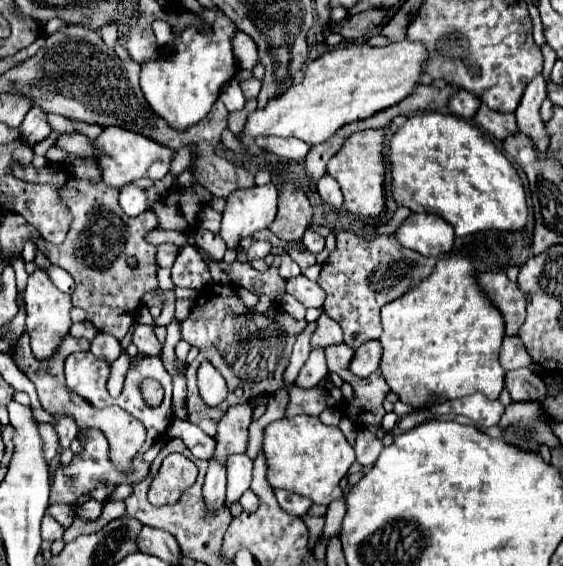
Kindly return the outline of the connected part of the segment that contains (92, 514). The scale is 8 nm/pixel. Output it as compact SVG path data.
M91 499L77 507L77 517L81 517L83 521L95 521L101 515L101 509L103 509L103 505Z

